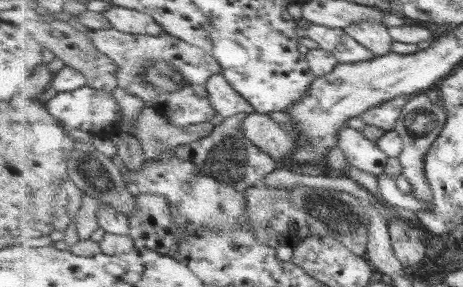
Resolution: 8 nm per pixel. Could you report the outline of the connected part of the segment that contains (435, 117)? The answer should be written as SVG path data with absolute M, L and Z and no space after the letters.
M427 92L415 95L404 107L401 120L398 121L395 131L402 137L402 143L404 143L399 161L402 165L402 174L413 189L412 194L422 202L433 204L432 188L426 177L425 157L429 149L440 137L440 133L447 123L447 115L443 107L436 105L435 102L432 103L430 97L426 94Z

